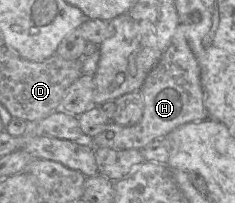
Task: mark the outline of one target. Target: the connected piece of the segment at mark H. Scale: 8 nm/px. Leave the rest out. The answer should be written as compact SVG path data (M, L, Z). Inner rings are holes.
M178 24L170 44L140 89L144 101L141 120L133 126L110 122L99 134L88 139L94 149L141 150L154 139L165 137L183 124L209 118L209 112L204 104L200 67L187 42L184 25Z

